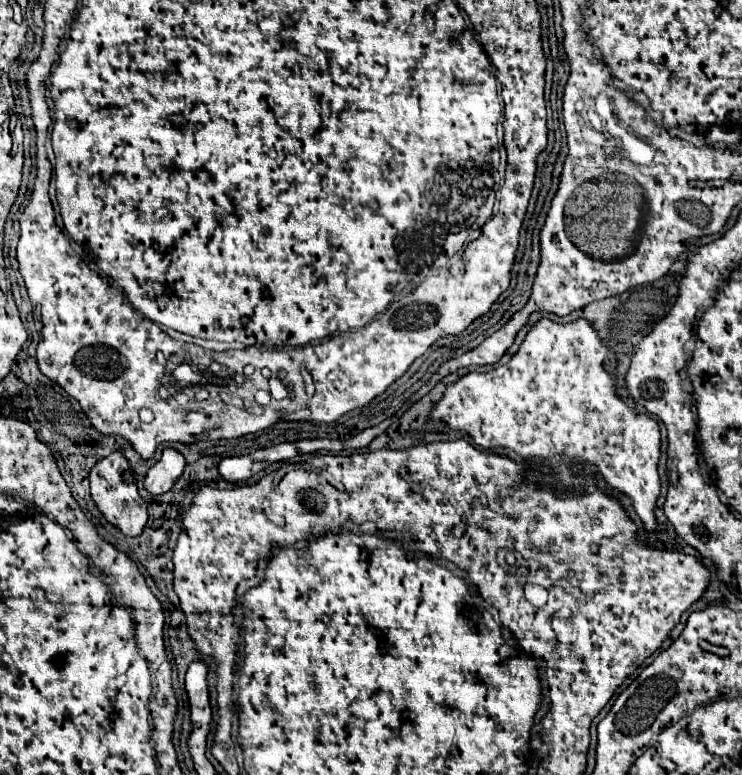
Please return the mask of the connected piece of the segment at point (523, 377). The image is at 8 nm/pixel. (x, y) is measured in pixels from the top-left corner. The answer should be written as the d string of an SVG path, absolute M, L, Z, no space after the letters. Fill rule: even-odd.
M541 318L527 334L519 352L507 364L485 374L471 372L447 386L445 396L433 408L431 418L437 416L439 420L445 420L449 428L467 432L473 442L485 450L507 448L515 450L523 458L567 454L595 464L597 472L611 488L621 490L633 500L645 530L651 534L657 528L653 508L661 490L657 474L657 462L661 456L659 426L647 414L631 412L619 396L615 396L615 382L609 382L609 354L613 356L613 350L599 342L597 332L585 320L575 320L563 326L549 318ZM531 382L537 386L531 388Z

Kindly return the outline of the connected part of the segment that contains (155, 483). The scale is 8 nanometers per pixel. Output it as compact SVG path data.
M165 448L163 456L149 468L145 476L145 490L151 496L169 492L175 480L183 474L183 468L185 468L185 458L177 450Z

